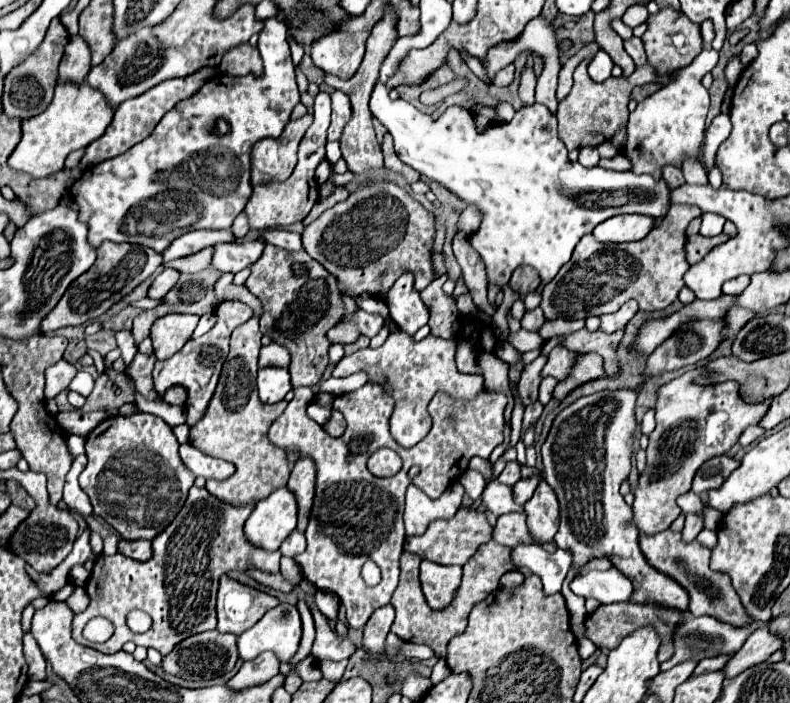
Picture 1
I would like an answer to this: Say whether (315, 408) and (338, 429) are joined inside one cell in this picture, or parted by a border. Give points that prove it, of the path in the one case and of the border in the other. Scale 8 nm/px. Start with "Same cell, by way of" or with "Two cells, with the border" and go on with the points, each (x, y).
Two cells, with the border (324, 428), (324, 426), (329, 422), (329, 419), (332, 417), (332, 414), (335, 411)

